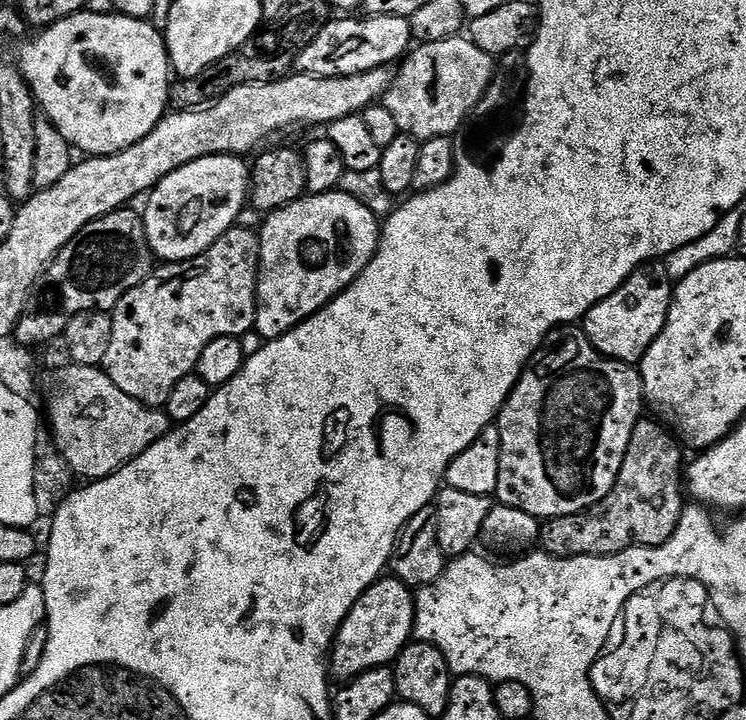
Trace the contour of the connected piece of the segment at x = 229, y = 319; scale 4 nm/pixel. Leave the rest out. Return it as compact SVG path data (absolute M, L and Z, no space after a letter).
M233 226L229 228L201 256L195 256L192 260L168 262L163 266L157 267L152 275L147 276L138 286L134 286L134 290L127 292L116 304L115 308L111 309L108 348L106 349L106 356L102 367L110 378L110 382L114 382L114 386L118 386L118 390L122 390L122 394L130 394L130 398L134 398L140 404L146 404L150 408L160 408L167 405L174 386L178 382L182 382L182 378L195 373L198 359L202 358L202 352L206 350L206 346L210 346L210 342L214 342L214 338L222 338L223 336L239 336L244 338L247 337L247 332L251 333L255 329L256 282L260 266L260 237L253 229L251 232L248 228L240 227Z

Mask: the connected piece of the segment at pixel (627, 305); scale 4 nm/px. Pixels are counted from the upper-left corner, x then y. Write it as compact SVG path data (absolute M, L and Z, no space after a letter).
M649 262L643 264L628 277L622 287L614 290L614 294L602 298L602 302L598 302L587 312L582 321L586 338L603 356L609 356L612 360L620 360L623 364L639 365L646 350L650 350L654 338L658 338L658 334L662 334L662 330L666 326L666 318L672 305L673 291L674 281L672 275L668 273L667 263Z

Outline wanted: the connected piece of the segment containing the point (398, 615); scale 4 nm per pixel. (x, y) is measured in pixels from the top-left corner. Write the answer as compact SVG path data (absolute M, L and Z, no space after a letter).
M395 578L377 580L360 595L336 632L330 653L331 679L347 682L371 668L391 665L413 639L415 623L416 602L410 589Z

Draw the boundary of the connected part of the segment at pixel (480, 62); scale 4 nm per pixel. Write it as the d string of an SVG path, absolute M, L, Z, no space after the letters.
M463 35L442 42L420 44L413 47L395 69L382 107L394 114L396 124L405 136L413 136L421 142L439 136L452 138L464 127L464 121L486 94L493 71L493 57Z

